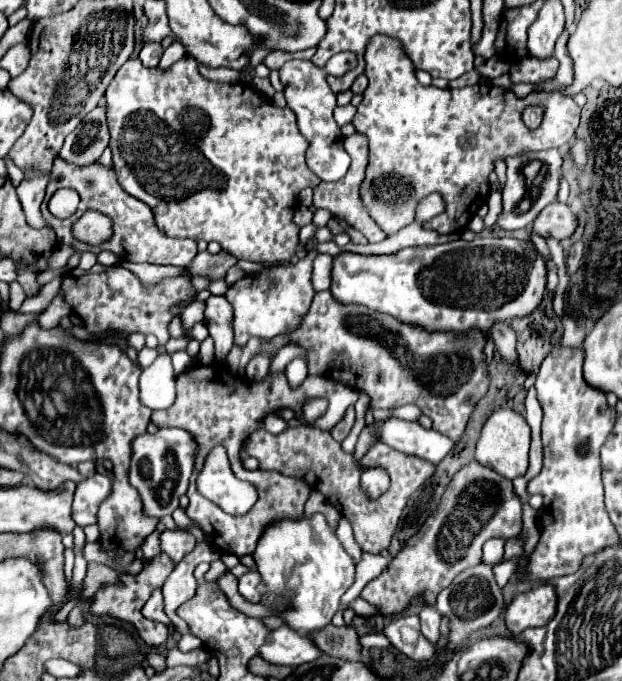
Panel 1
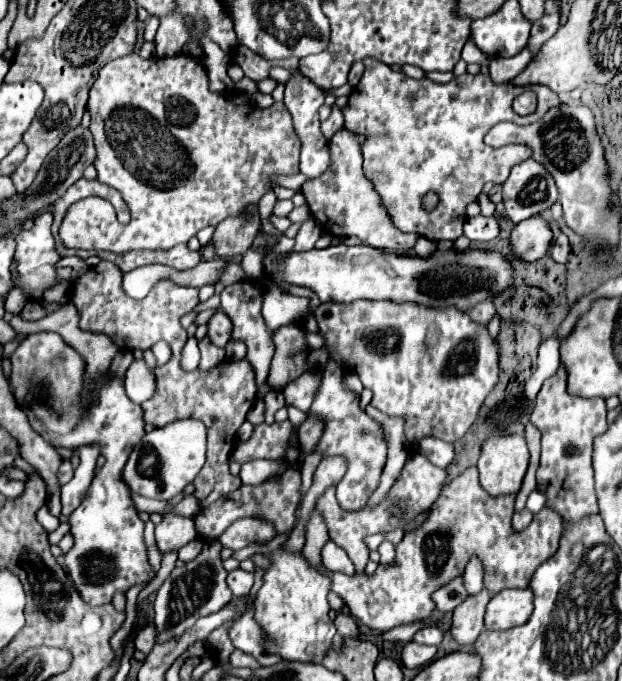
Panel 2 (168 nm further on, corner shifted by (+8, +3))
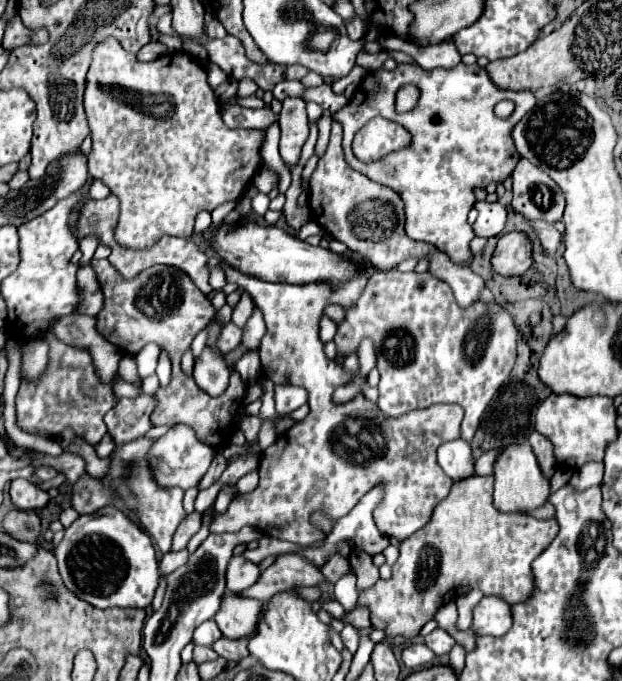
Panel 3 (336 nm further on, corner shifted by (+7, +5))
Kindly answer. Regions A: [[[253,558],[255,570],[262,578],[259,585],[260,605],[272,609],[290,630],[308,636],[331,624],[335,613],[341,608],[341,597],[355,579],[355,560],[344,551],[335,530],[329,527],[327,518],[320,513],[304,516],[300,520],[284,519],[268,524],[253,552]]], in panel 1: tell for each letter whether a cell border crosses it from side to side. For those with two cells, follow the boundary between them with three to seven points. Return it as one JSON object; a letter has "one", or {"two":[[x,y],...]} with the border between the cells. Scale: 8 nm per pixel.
{"A":"one"}

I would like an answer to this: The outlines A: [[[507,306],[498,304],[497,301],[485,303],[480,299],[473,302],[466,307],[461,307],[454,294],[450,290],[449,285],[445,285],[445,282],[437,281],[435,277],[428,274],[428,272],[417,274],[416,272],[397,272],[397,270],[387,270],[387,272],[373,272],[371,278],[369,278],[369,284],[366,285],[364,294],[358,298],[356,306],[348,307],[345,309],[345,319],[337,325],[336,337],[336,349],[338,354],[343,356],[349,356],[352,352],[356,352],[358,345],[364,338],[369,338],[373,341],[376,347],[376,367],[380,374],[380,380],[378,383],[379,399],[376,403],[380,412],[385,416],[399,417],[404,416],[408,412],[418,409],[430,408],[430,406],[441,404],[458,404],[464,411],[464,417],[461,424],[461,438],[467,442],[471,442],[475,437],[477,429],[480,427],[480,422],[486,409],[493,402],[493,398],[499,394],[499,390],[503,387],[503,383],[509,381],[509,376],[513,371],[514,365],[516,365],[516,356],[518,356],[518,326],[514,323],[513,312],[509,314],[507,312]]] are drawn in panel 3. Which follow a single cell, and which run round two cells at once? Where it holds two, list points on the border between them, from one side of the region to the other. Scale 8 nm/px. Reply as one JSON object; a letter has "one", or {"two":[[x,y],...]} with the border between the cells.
{"A":"one"}

